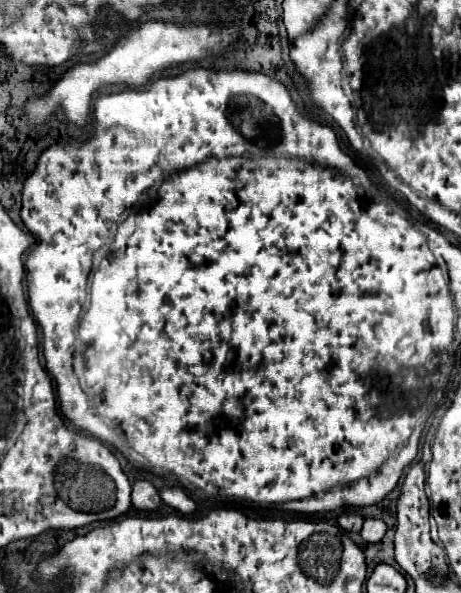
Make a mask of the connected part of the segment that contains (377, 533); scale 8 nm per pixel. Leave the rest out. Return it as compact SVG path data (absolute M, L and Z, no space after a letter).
M366 518L366 520L364 520L364 526L362 526L362 530L360 530L360 534L362 534L362 538L364 538L366 542L376 544L376 542L380 542L380 540L384 538L384 534L386 534L386 524L384 524L382 520Z

